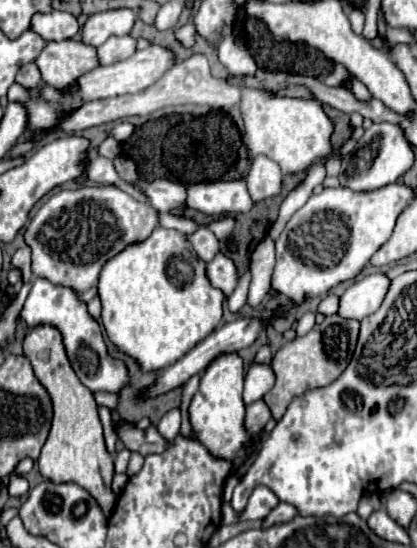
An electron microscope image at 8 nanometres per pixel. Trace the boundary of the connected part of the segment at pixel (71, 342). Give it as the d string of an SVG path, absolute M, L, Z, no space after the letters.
M38 277L30 289L30 295L24 303L24 309L20 313L26 327L38 327L38 325L50 325L62 333L62 343L66 349L66 355L70 359L70 365L78 379L90 389L90 391L120 391L128 383L128 371L126 367L120 367L106 351L102 331L98 321L88 313L86 303L80 299L80 295L62 285L52 285L48 279Z

